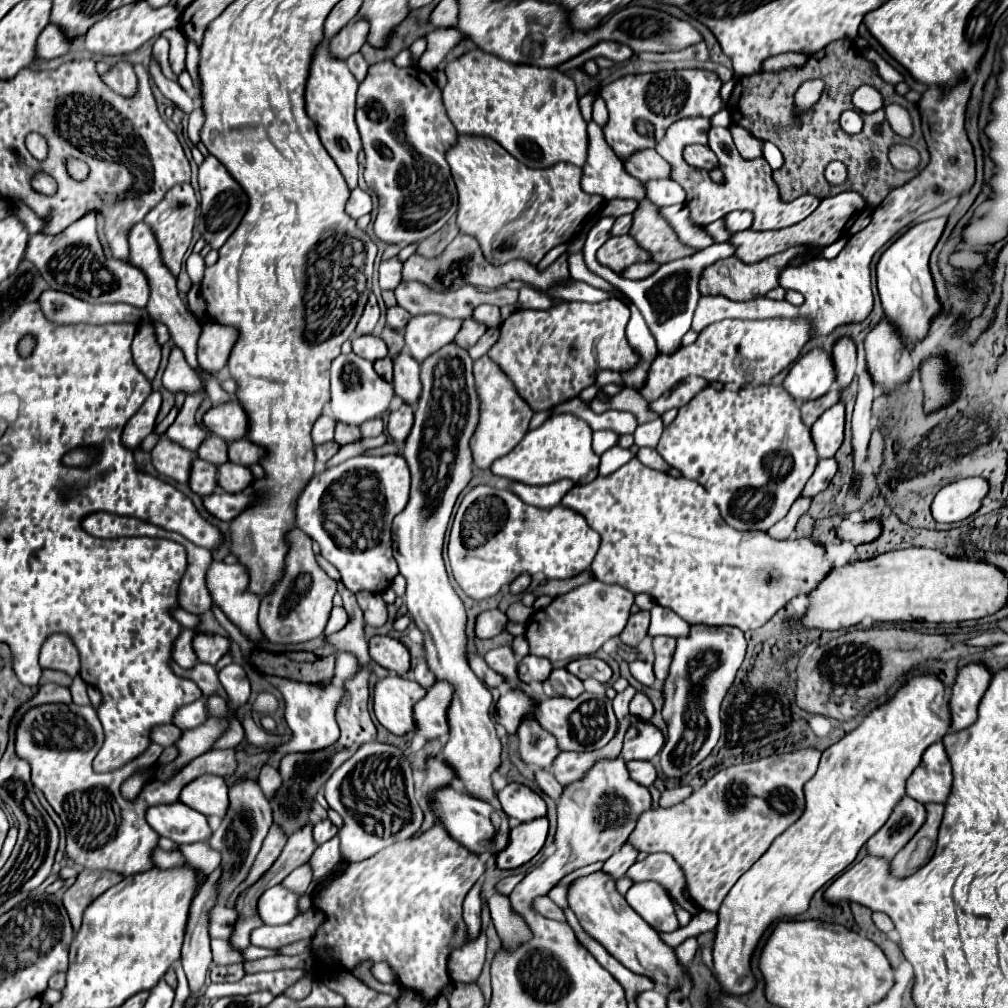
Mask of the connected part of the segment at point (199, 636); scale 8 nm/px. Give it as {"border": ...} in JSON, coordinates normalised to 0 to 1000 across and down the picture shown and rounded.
{"border":[[[194,628],[190,634],[190,642],[198,658],[214,660],[216,654],[228,644],[228,636],[214,628]]]}

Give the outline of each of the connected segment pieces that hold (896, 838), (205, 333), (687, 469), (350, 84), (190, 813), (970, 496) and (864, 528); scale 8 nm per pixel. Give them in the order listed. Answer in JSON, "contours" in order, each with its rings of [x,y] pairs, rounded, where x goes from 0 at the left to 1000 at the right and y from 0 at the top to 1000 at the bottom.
{"contours":[[[[897,789],[895,795],[885,805],[879,818],[871,826],[867,826],[867,830],[861,832],[859,836],[861,846],[885,852],[905,832],[905,826],[913,822],[917,811],[919,811],[917,799]]],[[[200,320],[200,330],[196,336],[196,362],[204,370],[216,370],[224,364],[226,350],[234,340],[234,328],[224,322]]],[[[748,380],[738,382],[730,390],[720,386],[710,388],[704,382],[698,384],[692,392],[687,394],[683,402],[673,408],[671,416],[659,424],[651,447],[665,463],[673,465],[677,473],[694,479],[708,493],[718,517],[736,527],[762,527],[768,519],[772,519],[794,493],[812,459],[804,424],[798,422],[794,414],[792,398],[786,396],[784,390],[776,384]]],[[[321,41],[310,59],[308,76],[304,84],[304,110],[306,116],[315,124],[315,134],[321,144],[321,148],[327,152],[331,162],[335,164],[337,172],[341,174],[347,188],[353,186],[355,180],[355,152],[359,148],[357,134],[351,122],[351,106],[353,106],[353,88],[355,80],[345,72],[345,66],[341,61],[329,59],[325,53],[325,43]]],[[[179,795],[149,801],[145,814],[157,828],[173,836],[196,836],[210,828],[204,811]]],[[[958,473],[931,487],[925,499],[925,511],[931,519],[948,519],[966,511],[980,491],[980,477],[974,473]]],[[[837,515],[833,519],[833,523],[829,525],[833,535],[843,537],[845,541],[855,541],[855,539],[865,539],[867,535],[871,535],[875,531],[875,519],[873,515],[863,515],[863,517],[855,517],[855,519],[845,519],[841,515]]]]}

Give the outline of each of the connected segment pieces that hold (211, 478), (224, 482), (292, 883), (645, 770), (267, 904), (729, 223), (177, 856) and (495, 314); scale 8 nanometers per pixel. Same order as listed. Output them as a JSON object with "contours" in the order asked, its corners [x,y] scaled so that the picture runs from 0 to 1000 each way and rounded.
{"contours":[[[[198,453],[190,455],[190,463],[188,463],[188,475],[187,481],[192,489],[196,491],[208,491],[214,483],[214,463],[206,457],[200,457]]],[[[222,459],[216,463],[216,483],[224,489],[236,489],[244,487],[250,479],[250,469],[242,461],[234,459]]],[[[300,858],[300,860],[292,862],[280,876],[286,878],[288,882],[294,882],[298,888],[304,886],[306,878],[310,876],[310,860],[308,858]]],[[[621,755],[623,767],[627,773],[631,773],[635,779],[645,781],[651,775],[651,761],[647,755]]],[[[274,878],[266,882],[256,894],[256,906],[266,918],[282,918],[288,916],[294,908],[298,908],[296,900],[298,888],[284,882],[282,878]]],[[[726,209],[720,213],[720,225],[724,231],[732,231],[732,229],[740,229],[746,223],[746,211],[744,209]]],[[[153,840],[153,846],[151,846],[151,856],[155,860],[161,860],[161,862],[167,862],[167,860],[173,860],[177,856],[183,856],[183,850],[179,844],[163,844],[159,840]]],[[[476,303],[472,309],[470,309],[470,314],[476,316],[476,320],[480,320],[482,324],[488,324],[488,322],[496,322],[496,307],[492,303]]]]}

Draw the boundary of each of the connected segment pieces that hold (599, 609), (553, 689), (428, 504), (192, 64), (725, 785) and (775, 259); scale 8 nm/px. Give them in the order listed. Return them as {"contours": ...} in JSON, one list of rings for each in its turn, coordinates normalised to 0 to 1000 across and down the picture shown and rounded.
{"contours":[[[[587,574],[562,590],[552,592],[542,604],[532,606],[522,620],[522,632],[526,638],[526,648],[542,652],[546,656],[554,654],[573,654],[591,648],[603,634],[617,628],[625,612],[625,602],[629,600],[629,588],[615,582],[603,580]]],[[[550,664],[546,672],[540,676],[542,691],[573,691],[579,688],[577,676],[563,668],[562,664]]],[[[444,340],[440,346],[433,348],[425,358],[419,360],[417,368],[419,376],[419,392],[417,398],[411,404],[411,424],[405,432],[405,438],[401,439],[401,455],[405,457],[407,469],[409,469],[409,485],[407,485],[407,497],[389,519],[389,535],[391,535],[391,555],[395,559],[397,570],[403,574],[403,590],[401,598],[405,602],[405,608],[411,612],[413,622],[421,628],[421,642],[423,642],[423,656],[433,670],[433,674],[448,676],[452,688],[448,693],[448,699],[444,703],[444,717],[446,717],[446,733],[438,743],[438,753],[442,759],[446,759],[452,767],[452,771],[460,777],[462,787],[468,791],[474,791],[478,795],[492,793],[490,781],[488,781],[488,767],[496,761],[496,733],[492,729],[490,717],[486,713],[486,699],[488,689],[482,684],[482,680],[470,670],[462,656],[462,606],[448,584],[440,557],[438,557],[438,541],[440,541],[440,529],[450,505],[450,499],[458,485],[468,475],[468,449],[464,445],[464,438],[472,426],[474,418],[474,394],[470,386],[470,372],[468,372],[468,356],[460,346],[452,346],[452,342]]],[[[185,37],[185,68],[188,70],[192,82],[194,82],[194,61],[196,61],[196,47],[194,41]]],[[[792,743],[716,763],[681,795],[639,805],[623,836],[639,846],[665,846],[679,862],[690,898],[712,904],[726,878],[798,807],[796,781],[810,767],[813,749],[812,743]]],[[[780,247],[776,251],[764,253],[764,255],[752,259],[752,261],[746,261],[746,263],[734,259],[732,255],[722,255],[722,257],[710,259],[708,263],[702,263],[694,273],[694,281],[692,281],[694,293],[718,293],[726,299],[744,299],[744,297],[750,297],[750,295],[758,295],[762,289],[772,285],[774,269],[792,251],[794,251],[794,247]]]]}

